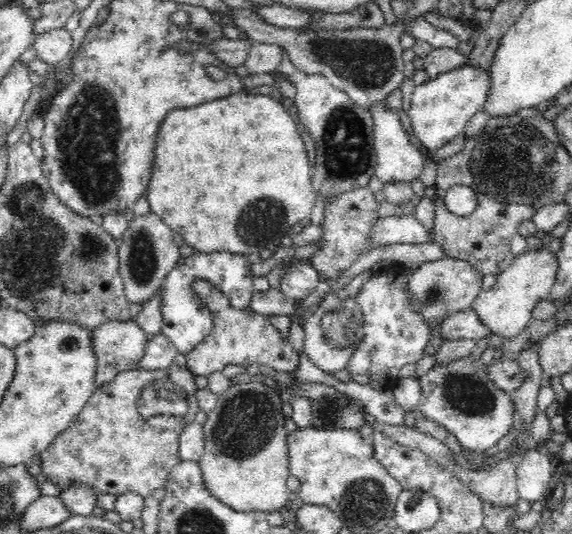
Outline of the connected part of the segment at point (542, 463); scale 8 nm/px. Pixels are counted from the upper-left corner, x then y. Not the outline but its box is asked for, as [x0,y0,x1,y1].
[516,447,556,501]

